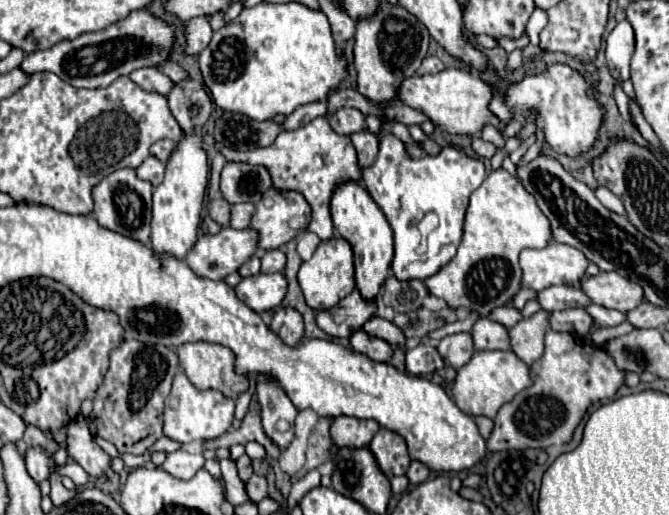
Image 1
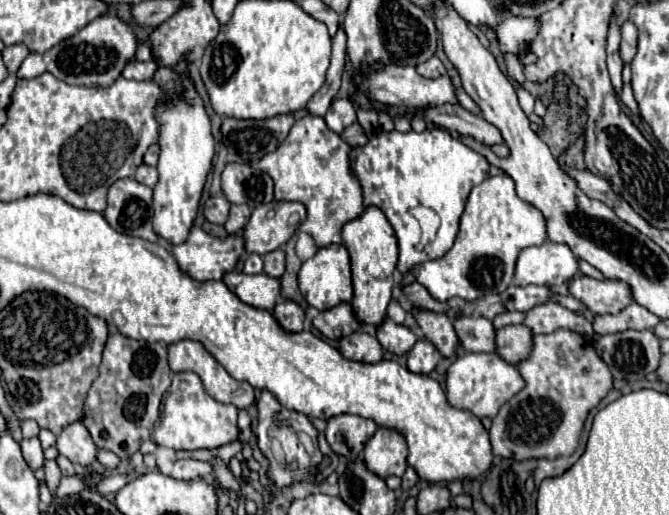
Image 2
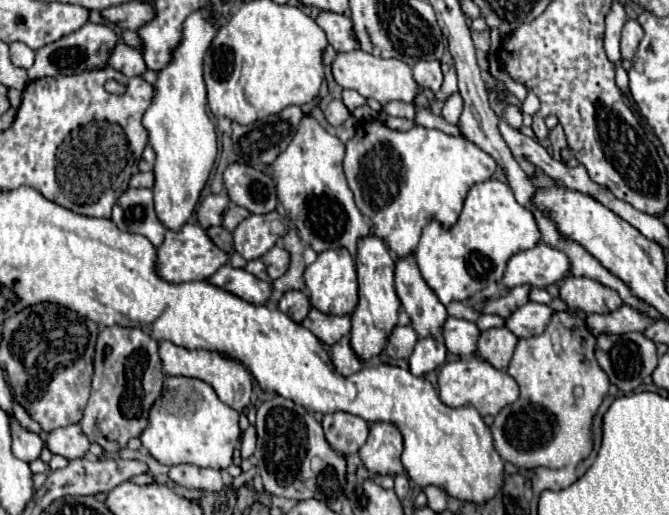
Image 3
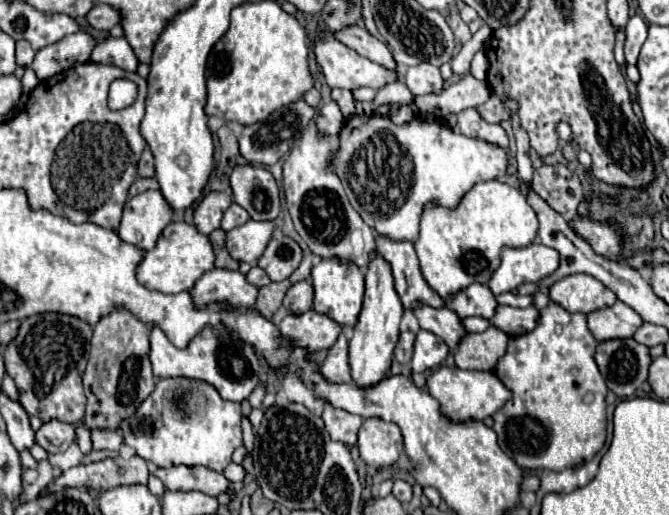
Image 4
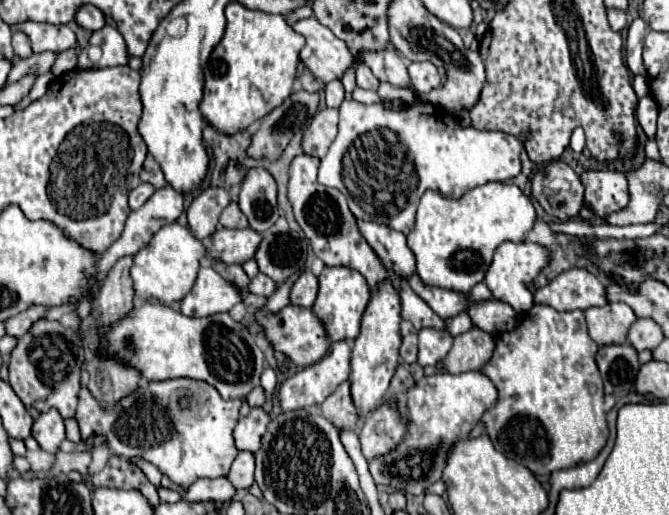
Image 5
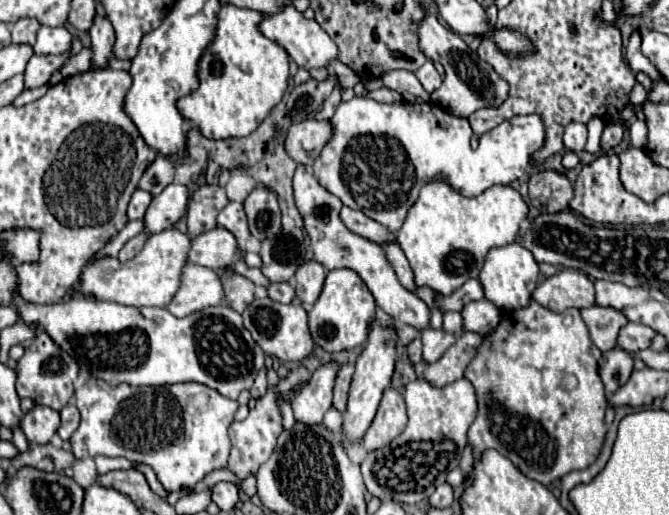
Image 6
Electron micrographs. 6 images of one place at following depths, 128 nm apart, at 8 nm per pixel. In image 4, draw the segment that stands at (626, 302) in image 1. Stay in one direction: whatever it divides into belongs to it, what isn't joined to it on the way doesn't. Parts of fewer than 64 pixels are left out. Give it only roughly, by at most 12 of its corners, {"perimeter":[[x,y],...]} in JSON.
{"perimeter":[[588,274],[550,286],[550,300],[568,312],[612,306],[614,292]]}

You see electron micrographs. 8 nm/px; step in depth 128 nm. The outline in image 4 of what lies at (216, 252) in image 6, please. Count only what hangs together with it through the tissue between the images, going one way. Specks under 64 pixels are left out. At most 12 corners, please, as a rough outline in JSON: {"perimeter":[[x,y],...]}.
{"perimeter":[[248,220],[226,232],[226,250],[256,264],[272,238],[274,222]]}

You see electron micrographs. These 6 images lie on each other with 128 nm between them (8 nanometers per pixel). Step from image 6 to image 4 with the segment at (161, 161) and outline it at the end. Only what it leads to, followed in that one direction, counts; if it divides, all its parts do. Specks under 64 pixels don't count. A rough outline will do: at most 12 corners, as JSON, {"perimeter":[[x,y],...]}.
{"perimeter":[[148,148],[138,162],[138,176],[154,176],[154,158]]}

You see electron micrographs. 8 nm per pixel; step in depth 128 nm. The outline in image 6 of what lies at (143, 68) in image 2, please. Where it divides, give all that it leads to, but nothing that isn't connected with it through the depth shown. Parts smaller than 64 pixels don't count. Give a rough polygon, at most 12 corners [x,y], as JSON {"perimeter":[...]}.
{"perimeter":[[96,16],[90,28],[92,68],[106,68],[114,30],[106,16]]}

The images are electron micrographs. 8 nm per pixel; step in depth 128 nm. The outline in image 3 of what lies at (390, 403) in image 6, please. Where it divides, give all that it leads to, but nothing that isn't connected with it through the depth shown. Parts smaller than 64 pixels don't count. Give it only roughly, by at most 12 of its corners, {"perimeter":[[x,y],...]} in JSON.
{"perimeter":[[390,422],[370,424],[360,448],[380,476],[402,474],[402,434]]}

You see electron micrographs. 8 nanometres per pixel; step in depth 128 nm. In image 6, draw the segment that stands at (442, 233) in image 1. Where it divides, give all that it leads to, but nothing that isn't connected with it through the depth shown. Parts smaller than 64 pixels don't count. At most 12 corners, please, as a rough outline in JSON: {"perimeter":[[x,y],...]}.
{"perimeter":[[354,96],[316,180],[396,232],[420,188],[510,184],[544,146],[514,116],[472,148],[436,104]]}

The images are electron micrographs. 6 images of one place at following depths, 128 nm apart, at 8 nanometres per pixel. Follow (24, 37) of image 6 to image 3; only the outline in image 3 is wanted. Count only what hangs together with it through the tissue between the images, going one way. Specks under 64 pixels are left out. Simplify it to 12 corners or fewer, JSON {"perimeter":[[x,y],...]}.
{"perimeter":[[12,42],[14,66],[28,70],[34,64],[34,50]]}

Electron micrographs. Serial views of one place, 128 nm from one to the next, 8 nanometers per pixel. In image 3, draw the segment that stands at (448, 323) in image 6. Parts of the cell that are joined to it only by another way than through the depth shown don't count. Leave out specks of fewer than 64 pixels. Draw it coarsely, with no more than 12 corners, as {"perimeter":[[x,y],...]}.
{"perimeter":[[480,314],[476,326],[480,330],[504,326],[504,318]]}

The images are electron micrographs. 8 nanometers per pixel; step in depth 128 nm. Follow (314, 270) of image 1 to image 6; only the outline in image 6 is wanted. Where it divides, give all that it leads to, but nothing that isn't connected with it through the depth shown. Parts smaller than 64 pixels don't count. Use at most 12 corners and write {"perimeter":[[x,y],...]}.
{"perimeter":[[348,268],[330,270],[308,312],[326,352],[366,342],[376,302]]}

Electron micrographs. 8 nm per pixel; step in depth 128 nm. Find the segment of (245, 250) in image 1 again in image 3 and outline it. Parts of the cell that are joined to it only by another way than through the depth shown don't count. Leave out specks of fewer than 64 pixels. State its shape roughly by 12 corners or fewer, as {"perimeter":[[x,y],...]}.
{"perimeter":[[198,224],[168,230],[156,272],[170,284],[208,280],[228,256]]}

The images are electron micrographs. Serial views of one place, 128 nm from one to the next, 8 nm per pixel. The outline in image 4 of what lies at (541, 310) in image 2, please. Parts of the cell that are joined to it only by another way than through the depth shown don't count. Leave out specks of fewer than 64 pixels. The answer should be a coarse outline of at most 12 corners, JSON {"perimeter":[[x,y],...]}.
{"perimeter":[[498,306],[490,324],[510,336],[530,332],[538,310]]}

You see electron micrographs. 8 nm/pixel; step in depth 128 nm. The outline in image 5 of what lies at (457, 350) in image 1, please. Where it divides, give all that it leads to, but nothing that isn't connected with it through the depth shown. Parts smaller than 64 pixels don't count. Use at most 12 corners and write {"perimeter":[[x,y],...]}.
{"perimeter":[[358,220],[358,228],[386,268],[414,272],[406,236],[386,224]]}

